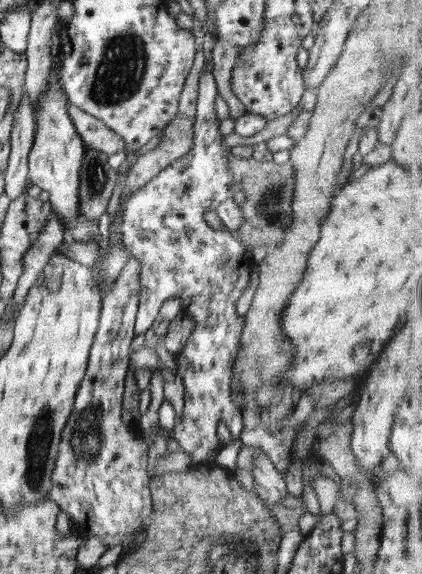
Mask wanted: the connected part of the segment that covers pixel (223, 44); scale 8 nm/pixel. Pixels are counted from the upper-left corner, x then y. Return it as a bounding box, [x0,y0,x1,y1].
[212,38,247,120]

